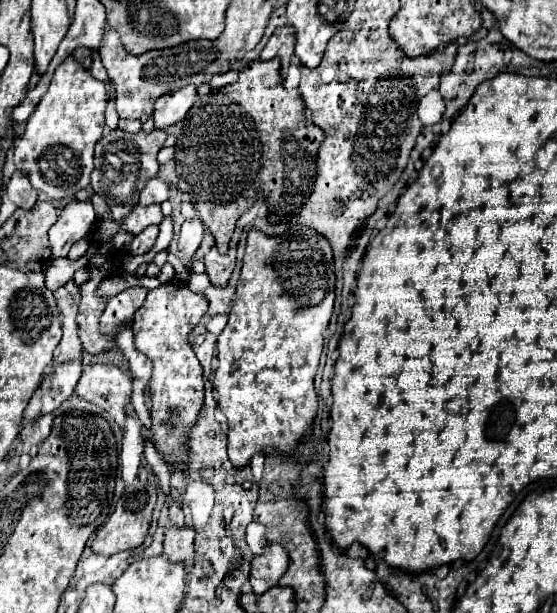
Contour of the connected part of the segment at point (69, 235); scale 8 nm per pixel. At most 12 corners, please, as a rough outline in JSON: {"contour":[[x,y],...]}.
{"contour":[[70,201],[50,227],[52,259],[70,247],[96,223],[90,201]]}

